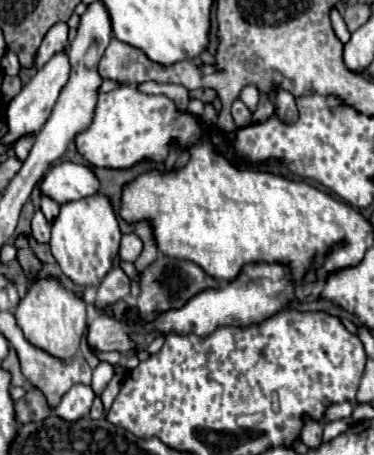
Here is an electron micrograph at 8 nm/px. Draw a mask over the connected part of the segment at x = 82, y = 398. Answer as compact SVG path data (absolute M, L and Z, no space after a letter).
M74 384L64 396L62 396L62 402L56 406L56 414L68 422L72 420L78 420L80 416L88 414L90 412L90 406L92 406L92 400L94 400L94 392L90 386L86 384Z

